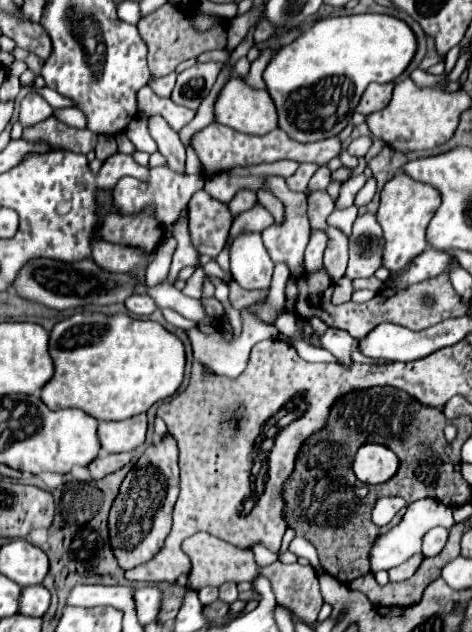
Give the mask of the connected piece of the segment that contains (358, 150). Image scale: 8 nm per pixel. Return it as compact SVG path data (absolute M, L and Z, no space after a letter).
M361 136L361 138L357 138L357 140L351 142L351 146L347 148L347 152L351 156L355 156L355 158L361 158L361 156L367 154L367 150L371 148L371 144L373 144L373 138L371 136Z

